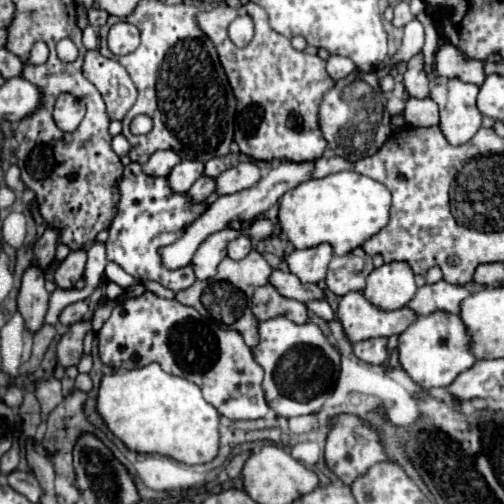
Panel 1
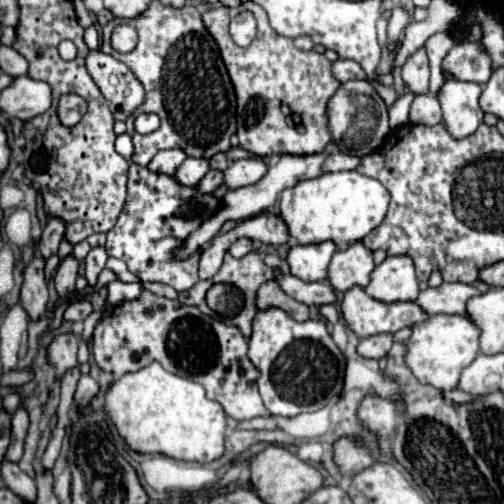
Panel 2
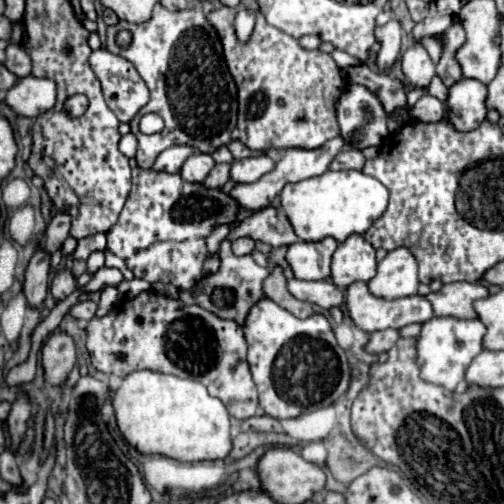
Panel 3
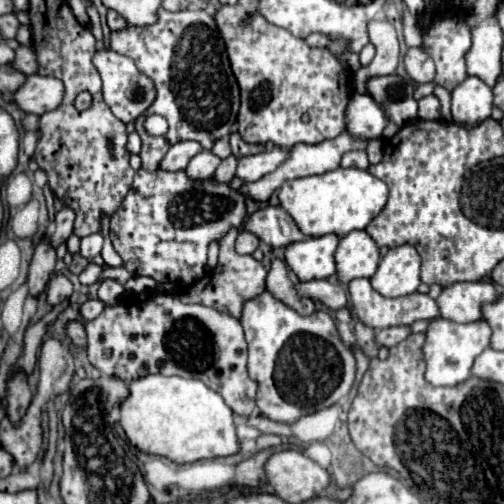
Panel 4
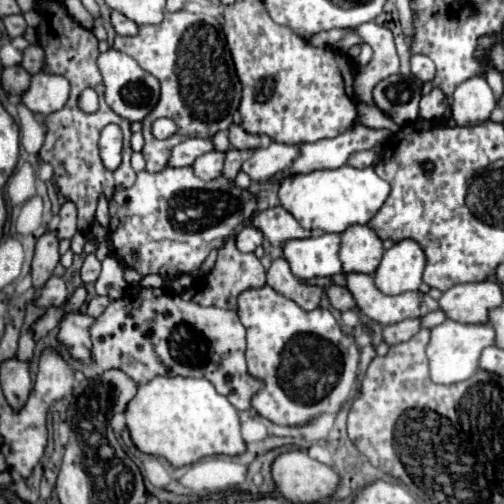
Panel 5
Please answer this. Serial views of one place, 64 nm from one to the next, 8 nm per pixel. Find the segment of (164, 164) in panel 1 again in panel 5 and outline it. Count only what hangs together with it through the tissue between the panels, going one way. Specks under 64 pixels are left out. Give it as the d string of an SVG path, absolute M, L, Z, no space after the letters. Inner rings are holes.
M188 138L180 142L178 146L172 148L172 156L168 160L168 166L180 168L180 166L190 166L194 160L202 154L208 154L214 150L214 140L204 140L204 138Z

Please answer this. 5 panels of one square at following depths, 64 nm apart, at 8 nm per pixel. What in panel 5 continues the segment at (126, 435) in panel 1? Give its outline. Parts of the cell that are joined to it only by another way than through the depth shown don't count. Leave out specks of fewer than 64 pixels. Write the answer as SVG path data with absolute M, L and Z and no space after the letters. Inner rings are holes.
M154 378L138 386L138 394L128 404L124 416L136 448L144 454L166 458L172 466L186 466L204 456L246 452L238 410L204 378Z

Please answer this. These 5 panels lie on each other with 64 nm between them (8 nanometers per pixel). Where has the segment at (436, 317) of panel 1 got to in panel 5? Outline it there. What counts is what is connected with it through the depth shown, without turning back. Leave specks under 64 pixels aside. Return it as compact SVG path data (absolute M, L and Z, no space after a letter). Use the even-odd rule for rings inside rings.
M446 320L440 326L432 328L432 338L426 348L430 360L430 376L436 384L456 384L468 380L480 362L480 354L486 346L492 346L496 332L490 324L460 324Z

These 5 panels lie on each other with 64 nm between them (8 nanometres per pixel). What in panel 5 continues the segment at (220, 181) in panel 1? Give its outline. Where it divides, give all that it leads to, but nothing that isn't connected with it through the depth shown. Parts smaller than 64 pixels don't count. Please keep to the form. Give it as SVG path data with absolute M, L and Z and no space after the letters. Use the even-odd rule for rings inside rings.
M272 142L268 148L258 148L250 152L250 156L242 164L242 170L252 180L268 180L280 172L286 172L296 156L300 156L300 144L296 146Z

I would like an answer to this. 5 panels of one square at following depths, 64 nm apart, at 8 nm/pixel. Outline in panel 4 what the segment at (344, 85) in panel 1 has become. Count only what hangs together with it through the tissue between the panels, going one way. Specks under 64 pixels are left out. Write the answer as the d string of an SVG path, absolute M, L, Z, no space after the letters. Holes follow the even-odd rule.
M354 94L346 108L346 130L356 138L380 138L388 120L368 94Z

